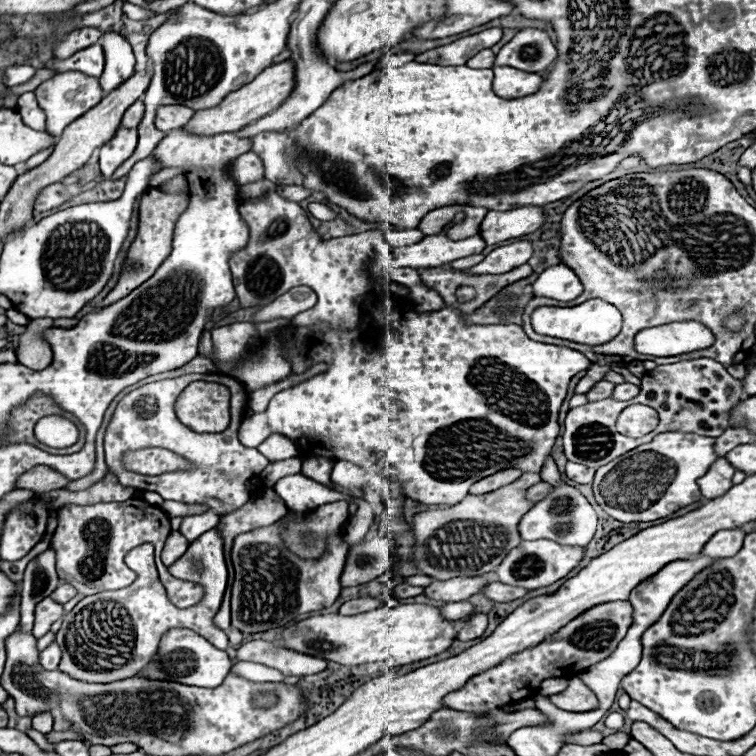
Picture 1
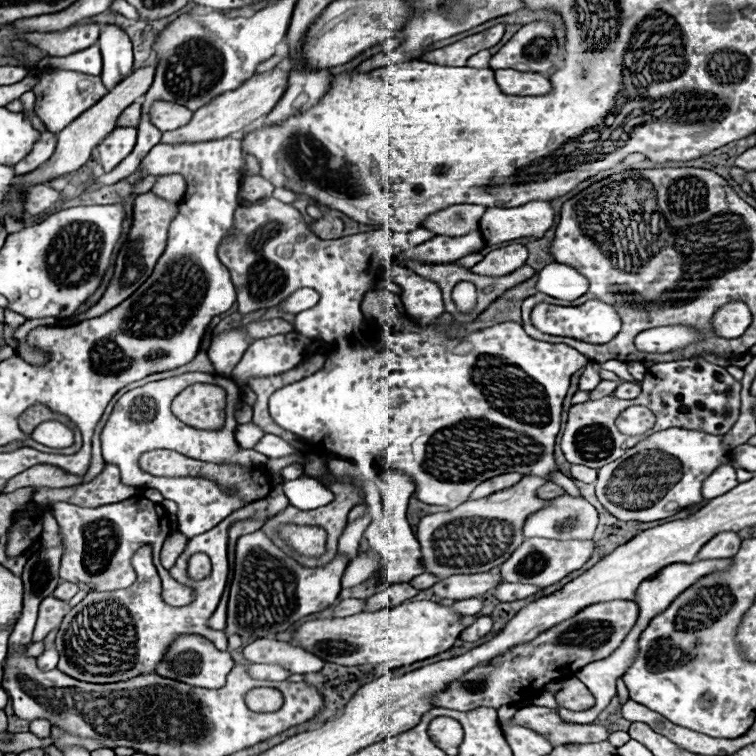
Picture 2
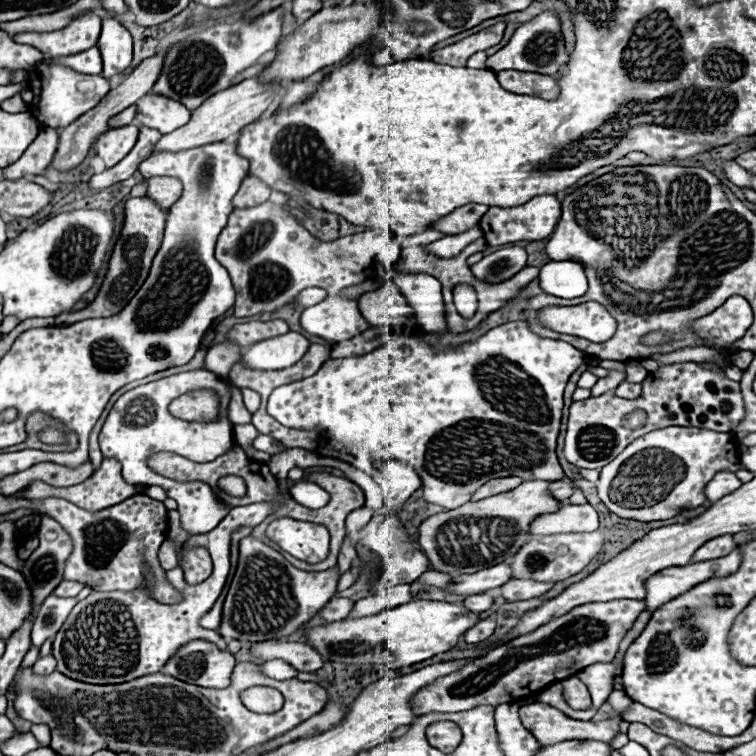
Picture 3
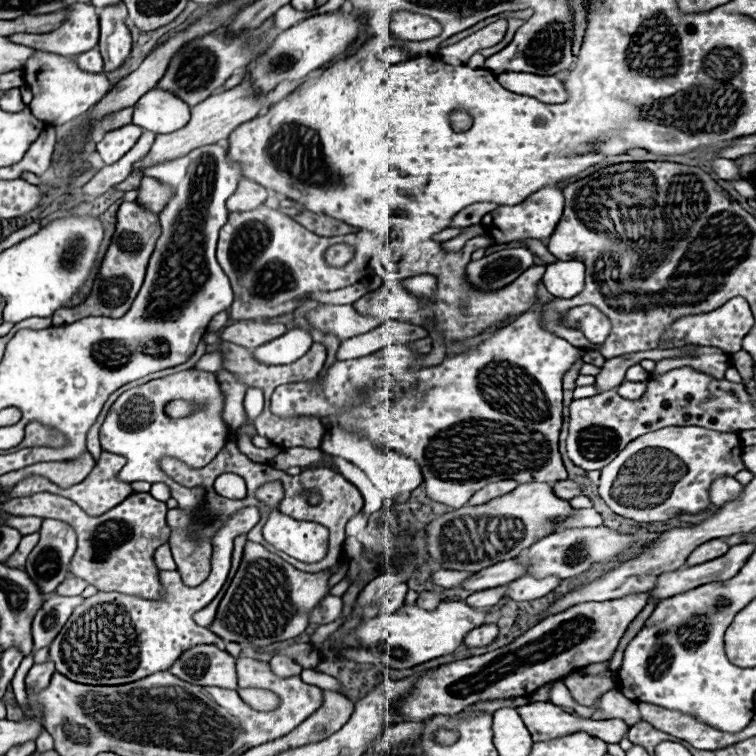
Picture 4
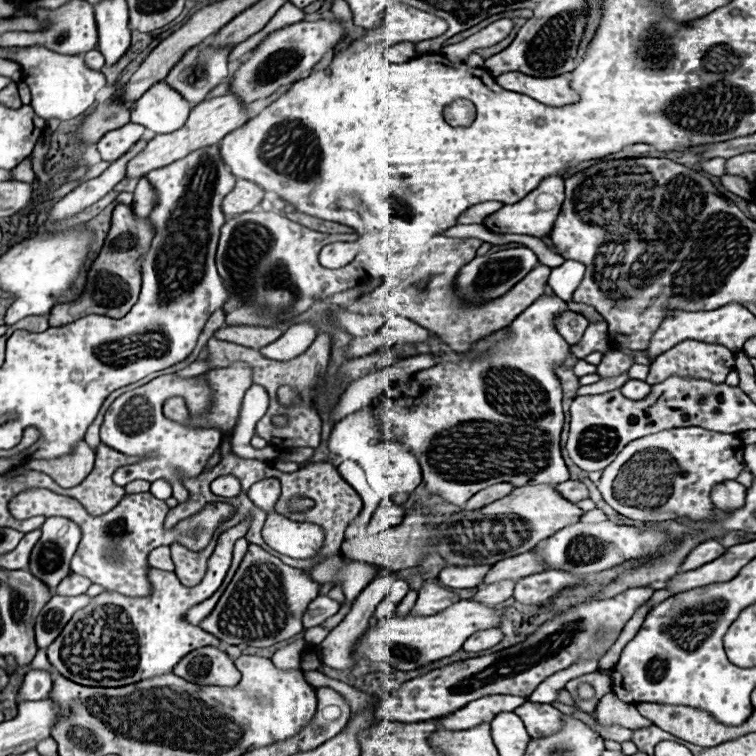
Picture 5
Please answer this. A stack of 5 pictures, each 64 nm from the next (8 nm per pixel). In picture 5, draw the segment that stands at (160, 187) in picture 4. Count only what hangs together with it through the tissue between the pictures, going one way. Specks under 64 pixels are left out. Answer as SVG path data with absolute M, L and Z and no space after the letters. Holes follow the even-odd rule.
M140 178L138 186L134 190L134 202L132 202L134 214L144 218L156 208L156 204L158 204L158 194L156 194L154 186L146 178Z

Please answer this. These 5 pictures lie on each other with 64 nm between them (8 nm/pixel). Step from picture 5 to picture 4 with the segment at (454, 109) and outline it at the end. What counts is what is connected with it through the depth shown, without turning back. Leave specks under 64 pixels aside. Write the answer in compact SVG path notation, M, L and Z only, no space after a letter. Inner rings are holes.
M454 112L452 114L452 128L454 130L468 130L472 124L472 118L464 112Z

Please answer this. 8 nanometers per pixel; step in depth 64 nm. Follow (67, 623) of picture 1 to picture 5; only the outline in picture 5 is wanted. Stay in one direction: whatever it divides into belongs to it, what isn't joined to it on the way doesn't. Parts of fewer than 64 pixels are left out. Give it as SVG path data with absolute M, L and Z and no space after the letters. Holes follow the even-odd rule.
M242 520L240 524L228 528L226 532L220 534L214 554L208 560L208 572L204 576L204 580L194 586L194 588L186 588L180 584L178 576L174 572L164 572L164 570L150 570L150 582L152 582L152 596L148 598L132 598L132 596L120 596L118 592L102 592L98 596L94 596L90 600L90 604L82 610L78 610L72 620L66 624L64 632L46 648L48 660L50 664L68 680L84 684L84 686L104 686L104 688L116 688L116 686L128 686L152 676L160 676L160 674L168 674L172 672L172 668L184 658L184 654L202 648L202 646L220 646L222 642L216 640L216 636L210 636L208 632L204 632L200 626L194 626L186 620L186 612L208 600L216 588L222 586L226 572L230 568L230 560L232 560L232 548L234 542L238 538L244 538L246 532L250 528L250 520Z

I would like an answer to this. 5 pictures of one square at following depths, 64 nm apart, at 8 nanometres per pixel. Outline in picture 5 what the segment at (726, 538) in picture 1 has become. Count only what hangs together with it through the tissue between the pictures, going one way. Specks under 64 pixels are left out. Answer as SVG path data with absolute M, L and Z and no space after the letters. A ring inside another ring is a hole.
M708 540L708 542L702 542L698 544L684 560L684 564L680 566L680 572L686 572L690 568L700 568L702 564L708 564L712 560L716 560L718 556L722 556L726 552L726 548L716 542L716 540Z

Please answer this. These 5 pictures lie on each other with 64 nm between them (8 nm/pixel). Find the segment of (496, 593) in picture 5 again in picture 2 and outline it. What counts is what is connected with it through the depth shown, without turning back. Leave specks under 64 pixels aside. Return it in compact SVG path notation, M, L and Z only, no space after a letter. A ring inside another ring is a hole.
M468 598L468 600L454 602L450 608L460 616L470 616L470 614L476 614L482 610L482 602L478 598Z

